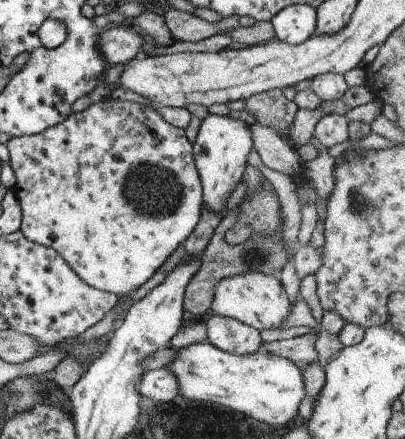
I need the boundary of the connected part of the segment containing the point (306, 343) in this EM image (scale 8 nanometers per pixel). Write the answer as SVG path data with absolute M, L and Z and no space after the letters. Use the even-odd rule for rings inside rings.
M315 333L296 336L290 339L276 340L263 344L265 351L283 359L289 359L291 363L296 363L297 367L305 369L309 363L318 361L319 355L315 350Z

